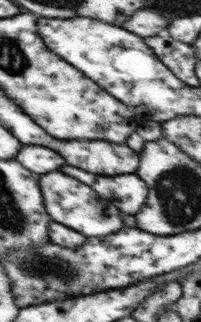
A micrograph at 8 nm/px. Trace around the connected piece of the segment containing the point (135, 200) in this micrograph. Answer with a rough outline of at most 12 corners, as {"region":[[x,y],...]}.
{"region":[[64,165],[62,171],[116,199],[124,213],[138,213],[148,187],[138,175],[100,177]]}

